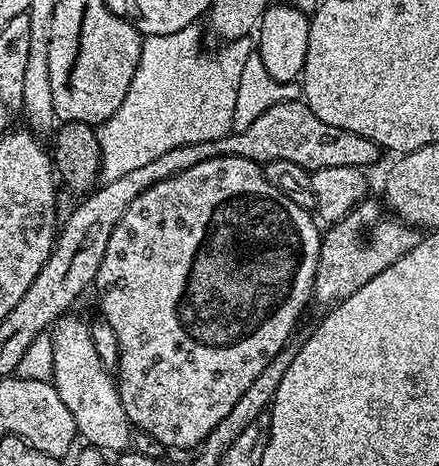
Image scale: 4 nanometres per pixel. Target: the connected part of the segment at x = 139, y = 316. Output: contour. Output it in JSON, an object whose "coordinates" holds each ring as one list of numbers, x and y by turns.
{"coordinates":[[235,154,192,164,192,168,168,180,160,180,160,184,152,184,152,188,140,192,140,196,128,204,128,212,120,216,120,224,116,224,116,228,112,228,112,236,108,236,104,260,100,260,100,272,96,272,93,289,98,290,101,317,118,341,116,381,131,427,150,433,167,448,175,446,178,450,186,450,189,446,198,448,202,445,205,438,220,424,220,420,232,412,236,400,248,392,252,380,256,380,256,376,268,368,276,352,280,352,280,348,284,348,295,337,298,317,306,305,311,305,314,297,314,281,322,243,320,226,318,230,317,225,319,223,315,215,300,208,300,204,288,200,288,196,284,196,284,192,280,192,270,181,259,163,237,158]]}

